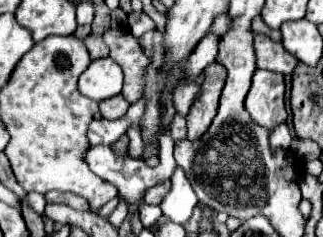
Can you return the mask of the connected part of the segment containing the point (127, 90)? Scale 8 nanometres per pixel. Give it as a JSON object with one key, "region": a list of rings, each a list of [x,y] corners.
{"region":[[[109,29],[103,33],[103,41],[111,49],[109,57],[115,59],[125,73],[125,85],[121,95],[129,103],[135,103],[141,99],[145,89],[143,73],[149,65],[149,57],[143,53],[137,39],[131,33],[123,33],[123,31],[125,29]]]}

